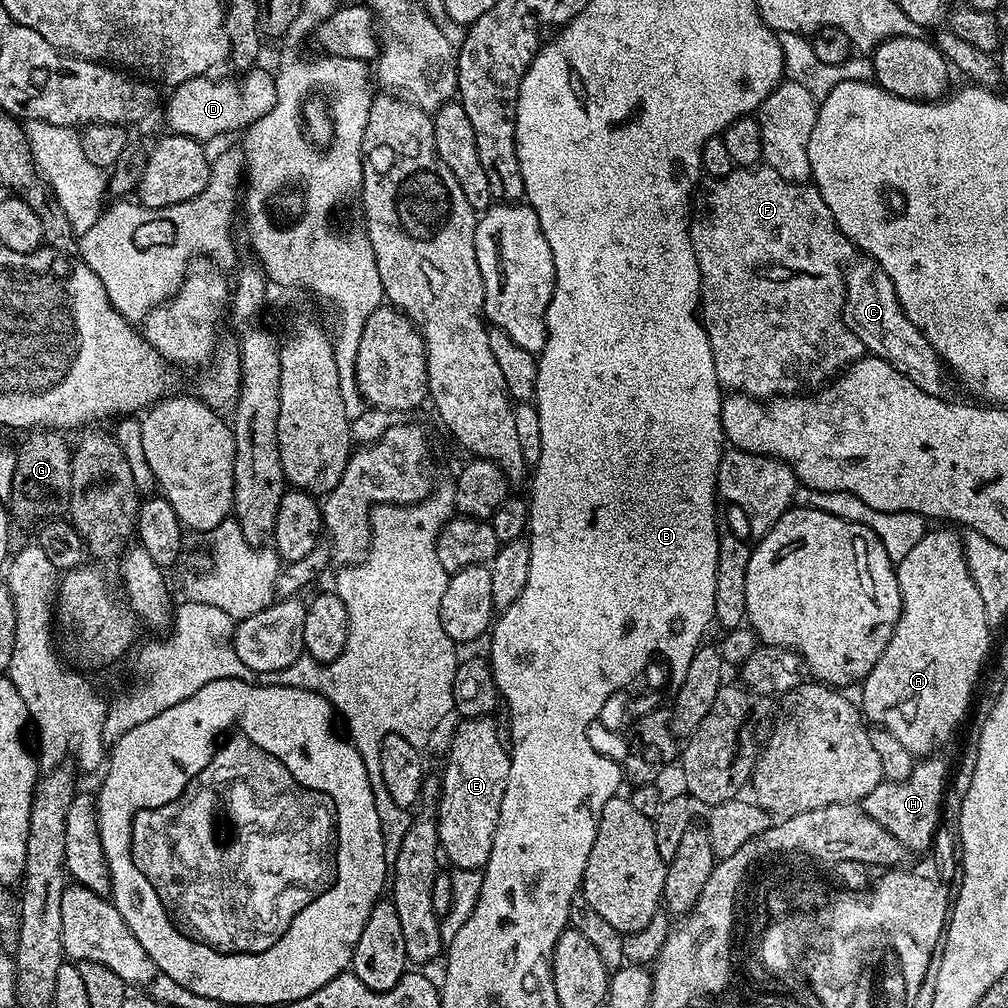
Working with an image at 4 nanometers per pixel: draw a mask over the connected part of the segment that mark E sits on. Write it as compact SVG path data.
M461 719L448 744L448 761L442 771L438 801L440 852L452 868L483 869L490 858L498 814L506 782L510 778L511 755L498 742L498 727L491 719Z

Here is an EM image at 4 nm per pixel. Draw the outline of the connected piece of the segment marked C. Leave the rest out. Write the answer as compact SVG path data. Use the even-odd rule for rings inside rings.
M871 258L858 260L847 269L844 277L846 326L856 335L858 342L862 342L865 350L890 362L890 366L894 366L898 374L910 378L910 382L914 382L918 390L926 390L926 394L931 396L944 396L945 365L932 343L925 338L924 333L917 330L902 310L898 294L894 290L894 282L890 282L886 270L879 268L875 260Z

